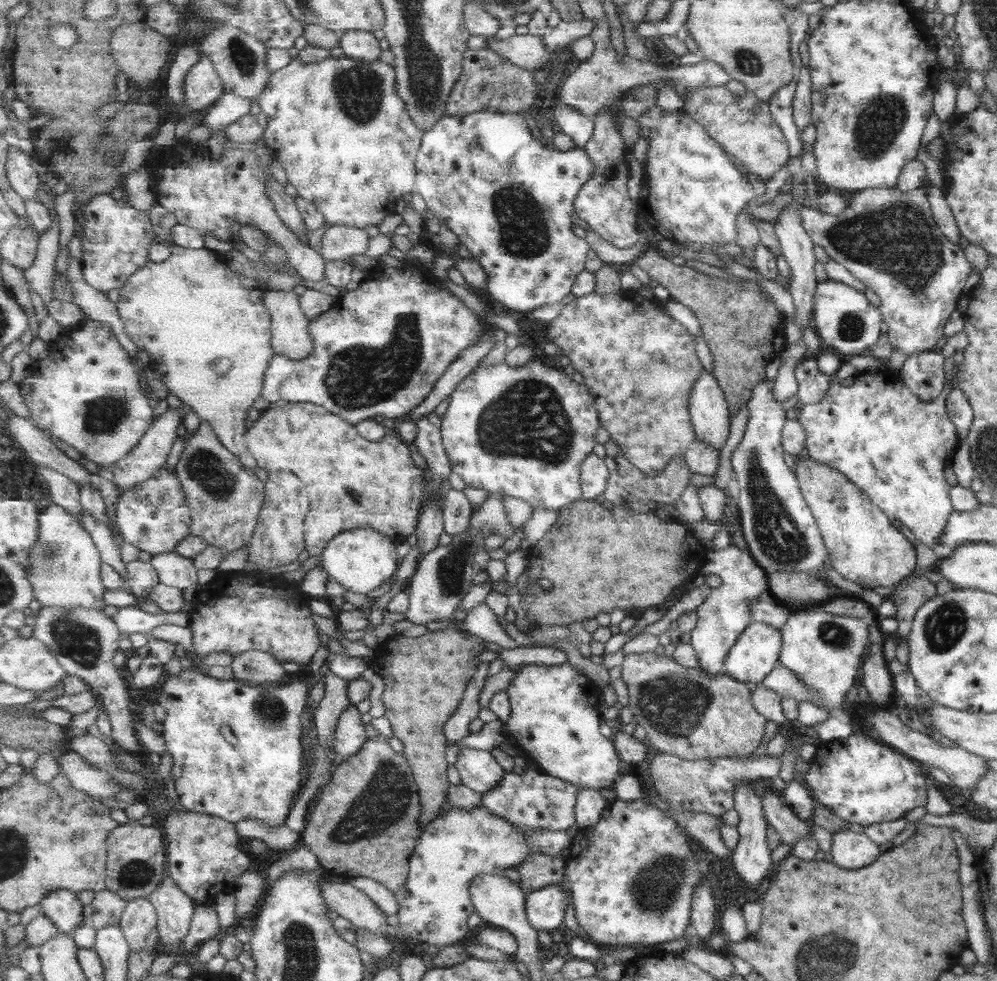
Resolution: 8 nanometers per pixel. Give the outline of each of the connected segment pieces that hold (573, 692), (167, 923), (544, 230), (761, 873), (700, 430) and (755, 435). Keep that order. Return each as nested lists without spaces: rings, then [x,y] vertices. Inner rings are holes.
[[[567,661],[561,665],[522,665],[506,691],[511,697],[511,719],[505,723],[509,742],[521,748],[529,763],[540,768],[551,776],[577,784],[579,787],[603,789],[611,786],[620,774],[624,773],[624,763],[620,759],[611,738],[601,734],[602,716],[599,713],[601,696],[599,687],[586,675],[579,674],[575,667]]]
[[[169,874],[149,897],[158,914],[161,948],[177,952],[179,946],[184,947],[184,940],[189,934],[196,902],[177,886]]]
[[[479,111],[459,117],[445,115],[429,132],[425,132],[422,147],[416,160],[416,167],[418,168],[418,175],[416,176],[415,192],[426,200],[428,208],[439,220],[443,220],[447,226],[451,227],[455,236],[459,236],[461,243],[467,247],[472,258],[477,260],[483,270],[487,272],[486,292],[498,305],[508,308],[512,314],[517,316],[526,316],[539,306],[560,303],[565,296],[572,294],[579,274],[585,270],[585,260],[587,260],[587,254],[591,250],[586,238],[579,238],[573,232],[573,214],[576,214],[575,199],[578,198],[583,185],[592,180],[596,171],[596,164],[591,160],[585,149],[577,147],[572,156],[565,156],[556,147],[537,146],[533,142],[529,124],[521,113]]]
[[[737,783],[734,786],[732,795],[734,797],[733,808],[739,817],[739,823],[736,826],[737,833],[739,833],[739,841],[737,841],[735,848],[730,853],[730,862],[740,880],[743,880],[749,888],[753,888],[753,886],[757,886],[761,882],[762,878],[768,877],[767,872],[769,866],[771,866],[771,853],[765,844],[767,824],[762,813],[761,798],[753,793],[749,783]]]
[[[699,373],[690,402],[695,438],[721,450],[729,434],[730,412],[719,386],[711,373]]]
[[[764,378],[750,392],[746,402],[747,420],[741,441],[731,453],[731,474],[739,486],[736,508],[738,511],[737,524],[740,526],[745,540],[746,551],[750,553],[764,570],[766,576],[773,572],[808,572],[829,584],[823,572],[823,560],[828,558],[816,522],[800,494],[796,477],[783,461],[783,449],[780,443],[783,423],[786,421],[784,410],[774,399],[772,380]]]

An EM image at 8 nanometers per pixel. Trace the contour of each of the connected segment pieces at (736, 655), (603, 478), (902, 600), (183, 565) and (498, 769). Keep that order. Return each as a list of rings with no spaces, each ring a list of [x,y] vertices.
[[[749,622],[726,656],[727,675],[741,683],[757,686],[778,662],[780,632],[764,622]]]
[[[595,452],[587,455],[582,464],[583,499],[593,499],[605,494],[610,470],[607,463]]]
[[[922,575],[905,576],[899,585],[885,598],[895,604],[896,612],[892,616],[897,621],[896,632],[906,637],[910,631],[913,615],[923,604],[935,596],[935,585]]]
[[[167,552],[153,555],[150,563],[158,572],[163,585],[183,590],[199,584],[198,568],[192,558],[185,558],[177,552]]]
[[[465,748],[461,752],[455,767],[461,782],[481,796],[498,787],[508,773],[497,763],[491,752],[473,748]]]

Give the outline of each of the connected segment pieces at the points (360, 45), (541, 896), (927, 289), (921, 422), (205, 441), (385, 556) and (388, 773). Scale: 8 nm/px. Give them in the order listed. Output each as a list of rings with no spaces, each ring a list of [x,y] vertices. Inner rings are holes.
[[[347,31],[341,35],[340,47],[343,56],[358,61],[373,62],[382,55],[379,40],[369,31]]]
[[[560,883],[531,891],[526,900],[529,922],[537,930],[555,930],[563,924],[569,903],[570,899]]]
[[[895,187],[863,189],[862,191],[855,191],[850,202],[845,205],[843,212],[837,216],[821,213],[818,209],[811,209],[806,203],[797,209],[797,214],[799,214],[803,231],[809,236],[811,243],[815,247],[821,248],[828,258],[841,264],[855,280],[859,280],[866,288],[869,288],[871,292],[878,296],[879,304],[876,309],[880,312],[882,321],[885,322],[885,326],[887,326],[886,340],[893,350],[901,351],[906,357],[909,357],[910,355],[917,355],[921,352],[935,349],[935,344],[937,344],[937,341],[943,336],[943,325],[947,318],[949,318],[949,314],[955,310],[956,302],[962,294],[965,280],[969,275],[970,265],[959,246],[948,242],[947,239],[941,235],[939,228],[937,228],[935,221],[933,221],[933,215],[931,215],[924,189],[916,188],[907,192],[901,192],[899,189],[895,189]]]
[[[883,368],[875,371],[875,374],[856,373],[849,386],[831,382],[825,394],[815,404],[798,405],[796,421],[803,427],[805,433],[804,447],[805,454],[807,454],[806,456],[808,456],[808,458],[816,460],[816,462],[823,466],[838,470],[847,480],[850,480],[853,485],[861,489],[881,512],[884,512],[890,519],[893,518],[893,520],[897,520],[899,524],[902,524],[909,532],[913,533],[916,542],[936,549],[939,546],[938,538],[942,535],[946,520],[952,511],[948,494],[950,487],[943,478],[943,469],[948,466],[948,458],[957,448],[959,441],[955,427],[952,426],[949,416],[947,416],[947,409],[944,403],[949,389],[947,386],[943,386],[939,396],[936,396],[931,402],[925,402],[925,408],[921,408],[923,404],[919,402],[919,399],[915,395],[909,394],[909,396],[907,396],[907,392],[903,392],[905,386],[901,388],[901,383],[900,378],[895,378],[895,376],[891,376],[891,374],[883,374]]]
[[[203,421],[189,438],[175,470],[191,509],[191,535],[204,538],[208,546],[222,548],[226,554],[239,548],[247,548],[251,544],[258,527],[259,515],[266,502],[266,484],[257,478],[253,468],[248,469],[239,457],[222,443],[215,429],[207,421]]]
[[[356,528],[338,534],[321,556],[321,565],[346,590],[369,594],[389,582],[399,570],[397,543],[374,528]]]
[[[380,736],[369,738],[369,741],[365,743],[363,749],[359,751],[355,757],[347,759],[339,765],[337,772],[333,774],[332,779],[330,780],[330,784],[325,785],[318,798],[314,800],[315,806],[310,813],[307,828],[305,828],[305,831],[302,833],[302,842],[311,850],[311,852],[313,852],[313,854],[315,854],[319,864],[325,867],[330,873],[334,872],[344,879],[354,879],[355,877],[372,878],[373,880],[384,884],[389,890],[397,893],[401,888],[406,886],[407,879],[410,876],[410,860],[416,851],[417,844],[424,831],[422,824],[422,797],[410,762],[407,761],[407,758],[403,753],[395,752],[387,742],[389,742],[389,740]]]

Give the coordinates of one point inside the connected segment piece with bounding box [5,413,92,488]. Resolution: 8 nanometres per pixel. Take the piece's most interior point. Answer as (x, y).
(32, 440)

